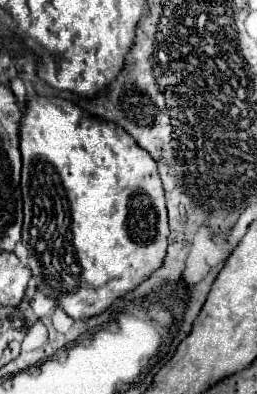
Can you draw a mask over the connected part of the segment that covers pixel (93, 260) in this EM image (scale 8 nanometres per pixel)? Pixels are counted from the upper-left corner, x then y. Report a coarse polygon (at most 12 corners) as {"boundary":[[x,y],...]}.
{"boundary":[[61,97],[19,121],[31,283],[73,319],[161,267],[153,157]]}

